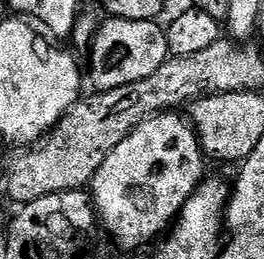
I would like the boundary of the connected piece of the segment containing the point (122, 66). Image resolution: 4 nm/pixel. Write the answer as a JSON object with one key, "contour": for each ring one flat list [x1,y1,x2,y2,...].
{"contour":[[113,17,107,18,105,22,98,28,98,32,94,34,94,41,88,48,88,54,90,54,90,71,88,67,88,79,95,83,95,88,98,91,111,91,116,89,120,85,132,85,132,81,144,81,144,77,152,77,152,73,156,73,156,69,160,69,160,65,164,65,167,59,171,58,170,50,168,49,168,41,166,40,165,30,159,24,154,21,128,21,127,19,115,19]]}

